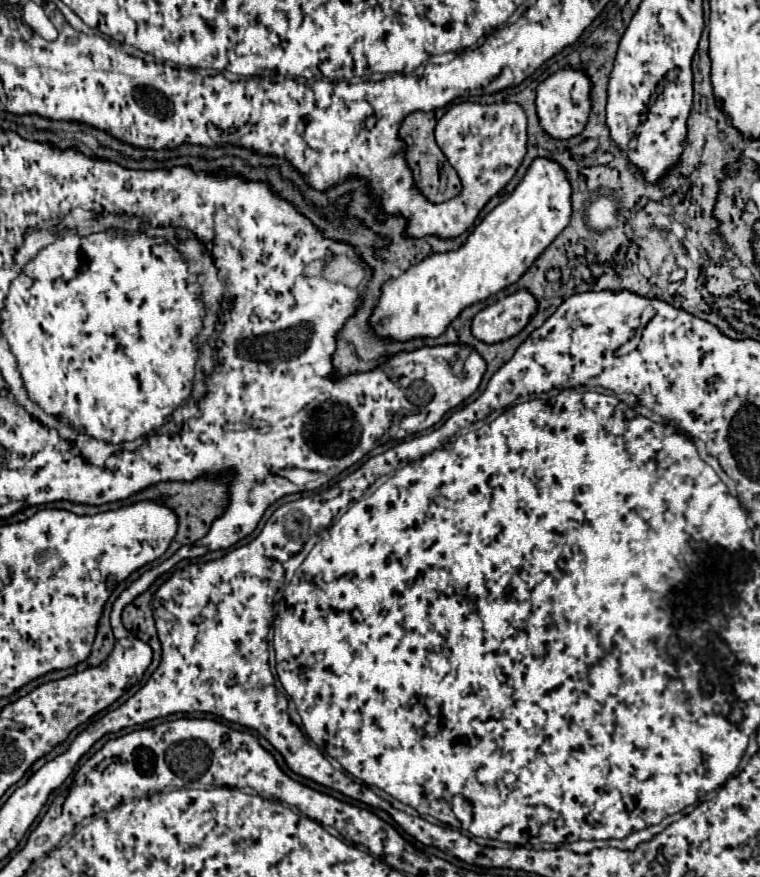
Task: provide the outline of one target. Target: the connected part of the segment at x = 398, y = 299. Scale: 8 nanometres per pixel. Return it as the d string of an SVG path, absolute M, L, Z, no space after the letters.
M534 159L514 193L474 227L464 245L456 251L426 257L382 287L380 303L370 319L374 331L394 341L438 337L468 305L484 301L516 283L568 225L572 213L570 193L568 177L560 165L548 159Z

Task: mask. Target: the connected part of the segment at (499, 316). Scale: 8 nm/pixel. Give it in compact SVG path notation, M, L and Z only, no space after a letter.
M518 289L516 293L506 295L494 305L482 309L472 319L472 333L484 343L510 339L526 327L534 315L534 309L538 309L538 301L534 301L526 289Z

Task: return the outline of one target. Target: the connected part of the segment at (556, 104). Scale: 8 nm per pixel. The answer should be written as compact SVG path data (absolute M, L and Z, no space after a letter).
M568 65L552 73L536 89L536 113L542 129L552 139L564 141L564 139L576 137L586 127L586 121L590 115L590 77L586 77L582 69L570 69Z

